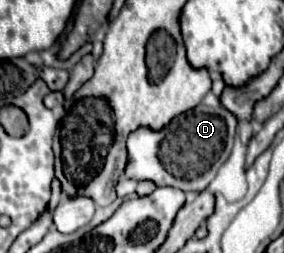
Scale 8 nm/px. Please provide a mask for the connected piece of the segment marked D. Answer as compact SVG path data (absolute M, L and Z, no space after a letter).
M197 105L195 109L177 115L171 119L169 125L165 125L159 131L151 131L149 127L139 127L127 137L127 165L125 165L125 177L127 179L137 179L137 181L153 181L157 187L177 187L181 191L203 191L213 177L217 175L219 167L229 159L233 143L235 143L235 129L237 129L237 117L227 111L225 107L205 107Z

